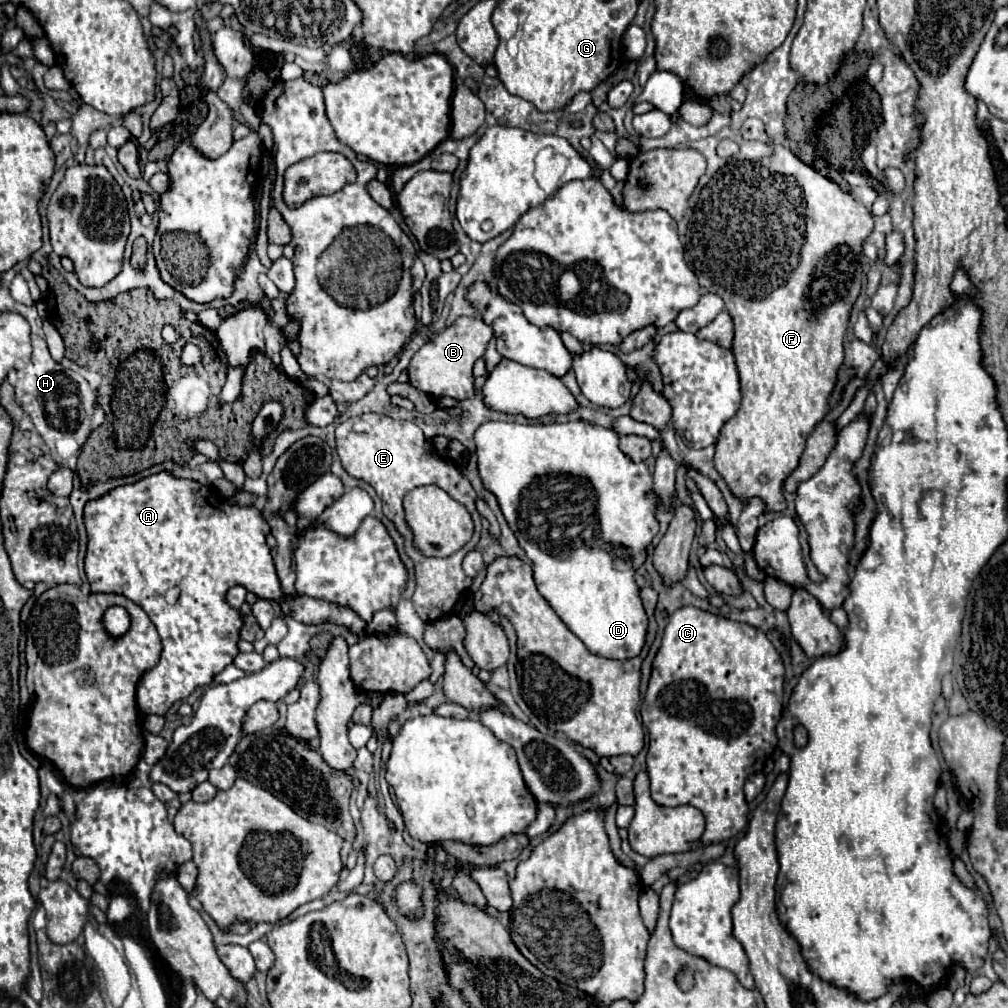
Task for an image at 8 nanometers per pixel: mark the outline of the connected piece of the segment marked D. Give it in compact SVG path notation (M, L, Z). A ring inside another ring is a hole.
M582 419L538 425L486 421L474 433L482 485L496 495L504 519L526 551L526 557L534 563L538 591L594 655L624 661L642 651L646 637L644 623L648 619L638 597L638 585L634 583L634 569L616 571L614 557L618 549L624 549L628 557L646 557L646 549L660 525L656 519L658 497L652 489L652 473L644 461L632 461L620 449L618 439L620 435L614 429L604 429ZM562 541L590 543L574 547L572 555L562 559Z

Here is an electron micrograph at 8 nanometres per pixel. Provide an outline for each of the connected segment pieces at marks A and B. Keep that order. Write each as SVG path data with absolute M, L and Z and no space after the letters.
M164 471L158 475L148 475L130 485L114 487L110 493L86 503L84 523L88 531L88 551L84 567L92 591L120 593L132 599L146 611L162 637L160 663L144 673L136 693L138 707L144 715L166 715L174 701L186 699L196 687L208 685L214 675L218 675L226 665L234 661L234 657L238 655L244 615L240 609L234 609L226 601L226 593L236 585L246 587L258 597L280 601L282 613L296 617L296 621L300 623L320 623L324 619L330 619L334 623L352 627L354 633L364 633L366 629L366 623L352 609L330 605L326 601L318 601L300 593L284 595L270 549L266 545L268 525L261 511L253 506L236 511L216 509L212 503L212 489L194 479L180 479Z
M458 317L450 327L446 327L434 339L424 343L424 347L412 357L408 365L410 383L426 395L452 397L456 401L472 399L476 395L472 367L476 359L480 359L486 353L490 339L492 339L492 329L482 319Z

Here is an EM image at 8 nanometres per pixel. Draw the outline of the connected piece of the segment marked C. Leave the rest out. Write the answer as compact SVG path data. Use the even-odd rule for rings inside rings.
M680 607L666 623L640 709L642 723L650 735L646 771L652 783L652 799L658 805L692 805L704 813L704 845L726 841L738 835L748 823L748 805L742 787L746 777L764 765L778 743L776 723L782 715L782 675L782 659L760 629L696 607Z

